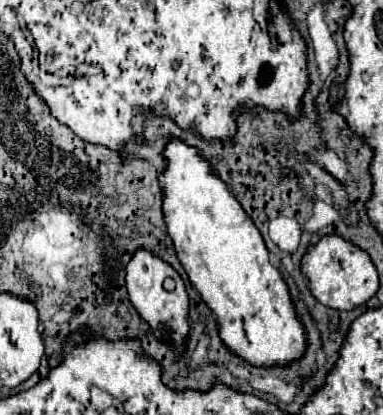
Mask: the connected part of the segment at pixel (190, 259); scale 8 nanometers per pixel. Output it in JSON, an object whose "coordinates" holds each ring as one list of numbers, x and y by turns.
{"coordinates":[[171,141,163,155,167,157,167,171,161,177,167,231,191,285,211,309,225,347,253,367,287,367,289,363,301,359,309,347,305,325,297,317,287,283,283,281,279,269,271,265,269,251,253,221,243,213,235,197,231,197,227,185,211,173,211,165,197,155,197,149,187,147,181,141]]}

